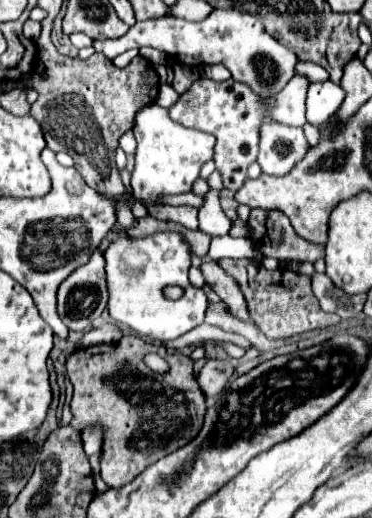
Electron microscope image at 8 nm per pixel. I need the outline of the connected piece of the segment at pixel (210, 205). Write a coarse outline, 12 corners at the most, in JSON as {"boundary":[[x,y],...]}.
{"boundary":[[220,172],[198,208],[198,230],[212,238],[228,234],[232,222],[220,208]]}

